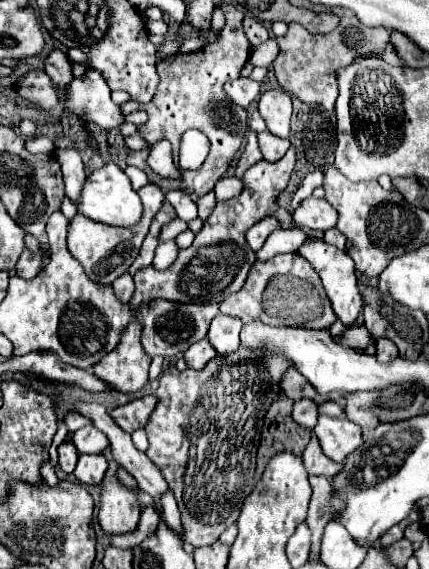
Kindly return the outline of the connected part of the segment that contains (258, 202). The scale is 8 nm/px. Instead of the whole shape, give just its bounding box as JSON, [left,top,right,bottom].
[129,147,295,313]

